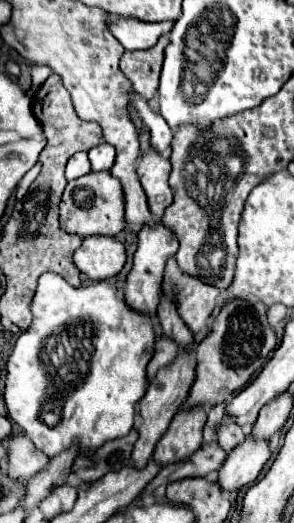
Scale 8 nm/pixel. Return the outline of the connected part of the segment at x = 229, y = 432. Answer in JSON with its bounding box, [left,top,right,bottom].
[217,421,245,453]

